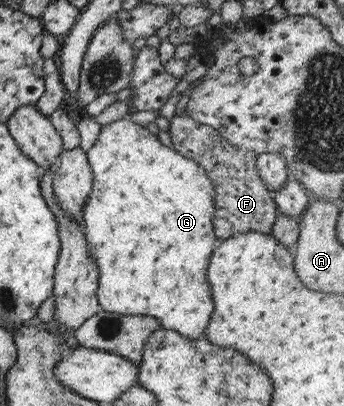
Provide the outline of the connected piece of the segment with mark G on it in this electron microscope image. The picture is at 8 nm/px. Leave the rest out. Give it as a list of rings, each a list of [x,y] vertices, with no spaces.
[[[120,118],[107,125],[100,126],[100,132],[93,145],[85,152],[85,157],[91,167],[92,186],[89,195],[86,197],[84,208],[81,209],[81,223],[84,227],[85,241],[87,241],[87,251],[95,267],[97,267],[97,287],[96,298],[101,310],[108,313],[121,313],[121,315],[141,315],[155,317],[159,321],[160,328],[173,329],[187,341],[197,339],[204,333],[204,329],[209,322],[209,316],[213,312],[213,301],[209,291],[209,283],[206,281],[206,269],[209,265],[209,258],[213,248],[216,247],[219,240],[213,233],[213,187],[209,177],[205,175],[205,169],[197,165],[193,159],[183,157],[175,149],[168,148],[161,144],[155,135],[139,124],[130,120]]]

